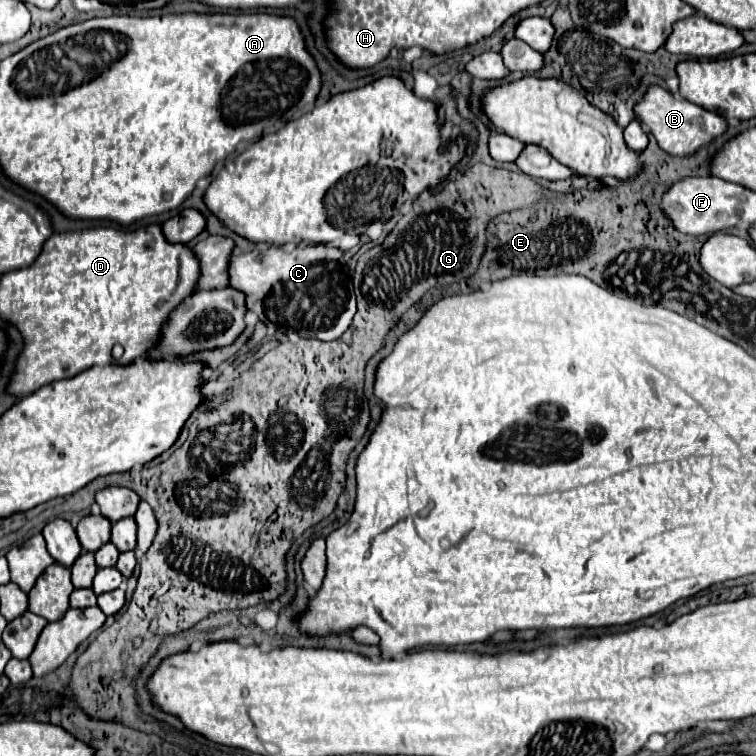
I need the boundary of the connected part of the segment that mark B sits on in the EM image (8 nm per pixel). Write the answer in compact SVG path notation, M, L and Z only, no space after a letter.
M650 87L644 99L634 107L634 111L650 127L660 149L664 149L668 155L674 155L674 157L688 157L696 153L700 147L710 145L716 137L724 135L728 129L726 119L722 119L720 115L706 111L678 95L672 95L662 87Z

